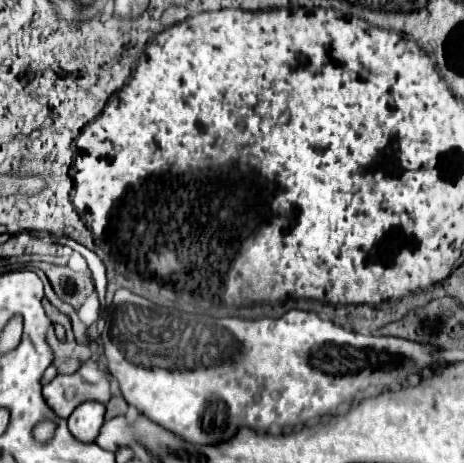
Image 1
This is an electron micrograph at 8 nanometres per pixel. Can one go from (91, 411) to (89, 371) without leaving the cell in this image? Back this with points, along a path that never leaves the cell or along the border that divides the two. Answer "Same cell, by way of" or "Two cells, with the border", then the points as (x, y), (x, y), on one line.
Two cells, with the border (66, 419), (73, 413), (73, 410), (77, 409), (79, 404), (87, 400), (106, 403)

